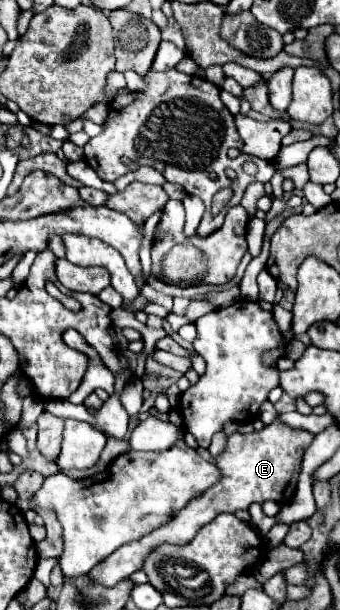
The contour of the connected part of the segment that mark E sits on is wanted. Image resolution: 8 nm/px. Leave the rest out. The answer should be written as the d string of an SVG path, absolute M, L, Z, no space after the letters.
M279 420L271 422L269 426L265 426L259 432L251 432L251 434L235 432L235 434L231 434L227 438L225 450L215 460L215 466L221 472L219 482L213 484L211 488L207 488L205 492L197 494L193 500L189 500L187 506L183 510L179 510L177 514L173 514L167 524L151 530L149 534L145 534L139 540L123 544L123 548L117 548L107 560L97 564L89 572L89 578L97 584L111 588L119 580L141 570L145 560L149 558L149 554L153 550L157 550L161 544L183 546L183 544L191 542L195 532L203 524L211 522L217 514L223 514L223 512L233 514L237 510L249 510L249 506L253 502L263 504L267 500L273 500L279 504L289 504L293 498L293 492L295 492L295 484L299 480L301 456L303 456L305 448L311 444L311 440L313 440L313 434L310 432L289 428L287 424L281 424Z

